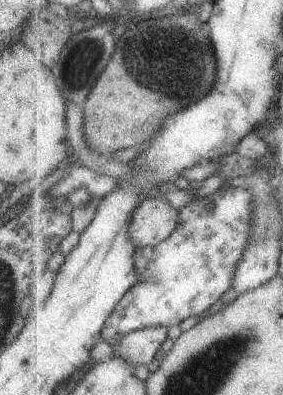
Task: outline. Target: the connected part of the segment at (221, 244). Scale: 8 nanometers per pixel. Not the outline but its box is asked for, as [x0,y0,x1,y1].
[104,185,256,349]

